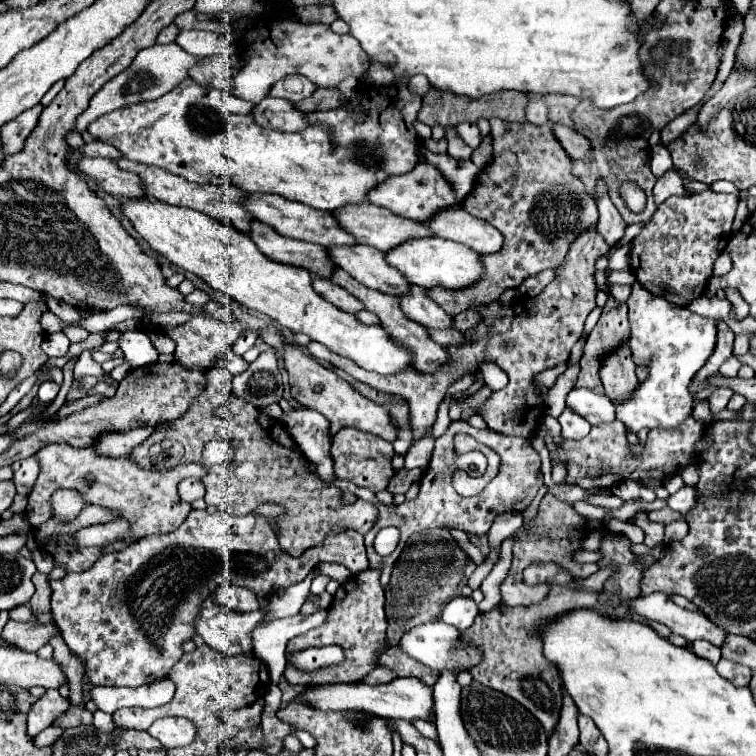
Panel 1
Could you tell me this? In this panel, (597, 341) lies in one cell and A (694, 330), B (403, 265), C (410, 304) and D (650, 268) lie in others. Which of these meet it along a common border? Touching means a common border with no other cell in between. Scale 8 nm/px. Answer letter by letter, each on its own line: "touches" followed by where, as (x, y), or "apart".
A: touches (628, 322)
B: apart
C: apart
D: apart

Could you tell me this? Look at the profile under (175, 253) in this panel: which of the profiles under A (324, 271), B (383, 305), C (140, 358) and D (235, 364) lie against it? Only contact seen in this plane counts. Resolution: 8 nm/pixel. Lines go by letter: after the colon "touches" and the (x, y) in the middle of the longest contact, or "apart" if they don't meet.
A: touches (278, 261)
B: touches (400, 343)
C: apart
D: apart

